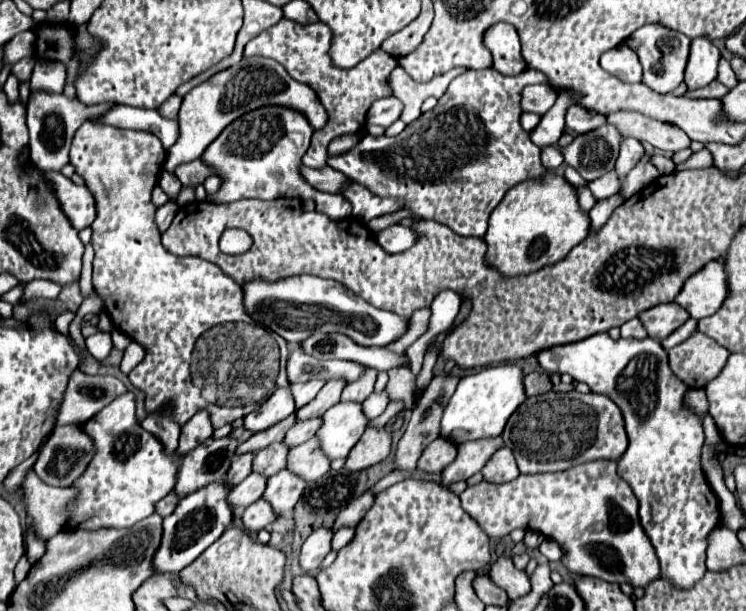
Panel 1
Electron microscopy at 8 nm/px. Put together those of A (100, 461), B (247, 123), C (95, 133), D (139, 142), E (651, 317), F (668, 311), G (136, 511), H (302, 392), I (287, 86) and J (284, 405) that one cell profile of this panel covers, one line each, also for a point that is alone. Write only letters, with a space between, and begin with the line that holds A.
A G
B
C D
E F
H
I
J

